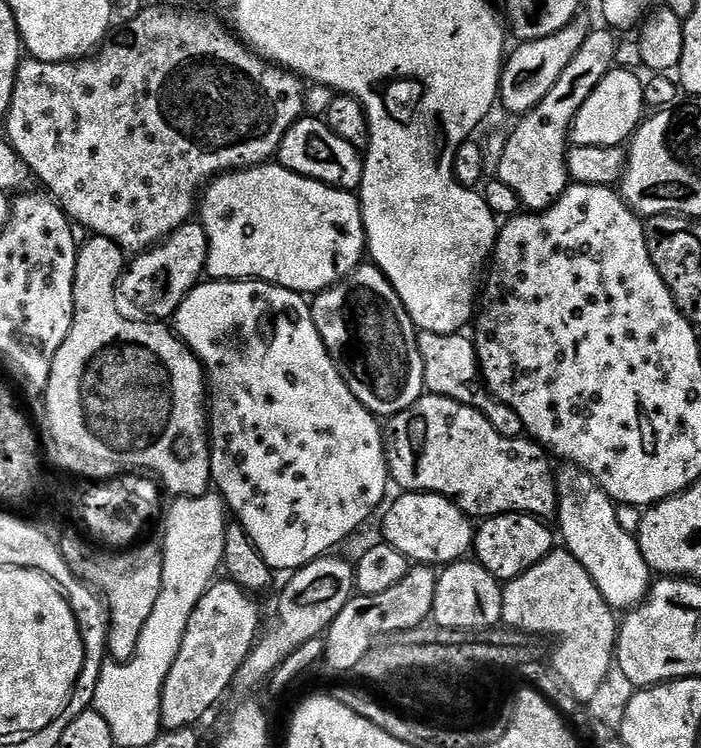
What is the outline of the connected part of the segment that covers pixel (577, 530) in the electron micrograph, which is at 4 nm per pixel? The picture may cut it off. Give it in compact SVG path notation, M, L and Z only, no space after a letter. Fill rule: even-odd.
M575 466L564 467L568 468L555 473L556 507L560 516L558 536L564 539L563 547L588 571L611 608L628 610L639 605L650 587L650 569L642 558L639 539L618 526L616 504L596 485L593 476Z

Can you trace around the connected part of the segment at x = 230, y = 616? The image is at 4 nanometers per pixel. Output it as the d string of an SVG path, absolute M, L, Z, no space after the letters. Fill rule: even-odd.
M227 578L206 590L194 614L190 614L182 650L178 650L178 658L174 658L170 674L166 674L160 703L160 722L165 729L196 726L223 698L224 691L233 687L238 670L251 654L261 631L260 608L252 600L255 599L249 593Z

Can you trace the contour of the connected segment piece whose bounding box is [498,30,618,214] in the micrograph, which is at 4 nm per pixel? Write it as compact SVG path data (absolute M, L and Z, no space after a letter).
M589 31L586 42L582 42L582 50L574 54L574 62L570 62L570 66L562 70L562 78L554 82L554 90L515 121L516 129L504 144L498 178L514 190L529 213L543 212L570 187L566 153L570 147L572 124L586 98L594 94L598 82L602 82L607 72L613 71L616 62L617 37L612 37L615 35L611 31L603 31Z

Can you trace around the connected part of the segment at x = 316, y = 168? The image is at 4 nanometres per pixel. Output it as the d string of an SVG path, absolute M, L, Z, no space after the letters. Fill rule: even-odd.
M301 118L290 126L282 138L278 153L278 162L283 168L297 172L308 180L317 180L331 188L341 188L343 192L355 193L362 182L364 160L354 146L346 143L328 128L323 119L308 120Z

